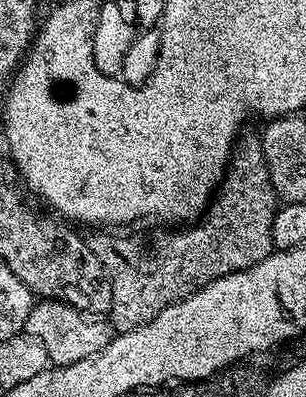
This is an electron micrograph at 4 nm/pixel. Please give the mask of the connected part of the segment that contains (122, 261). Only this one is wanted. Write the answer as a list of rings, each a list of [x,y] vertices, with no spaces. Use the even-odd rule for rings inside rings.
[[[239,134],[230,156],[228,170],[222,176],[222,182],[210,206],[204,212],[205,218],[201,221],[185,229],[162,229],[166,231],[156,232],[150,248],[143,255],[141,245],[133,243],[130,239],[113,239],[110,235],[89,236],[88,242],[92,253],[96,253],[100,265],[104,265],[112,281],[112,305],[108,318],[115,332],[134,331],[140,325],[152,321],[152,317],[156,317],[164,309],[168,309],[181,299],[188,298],[193,291],[200,290],[204,285],[228,273],[252,269],[252,265],[274,254],[272,221],[278,212],[280,200],[276,189],[272,189],[272,181],[268,177],[268,165],[264,161],[261,138],[257,134],[246,134]]]

